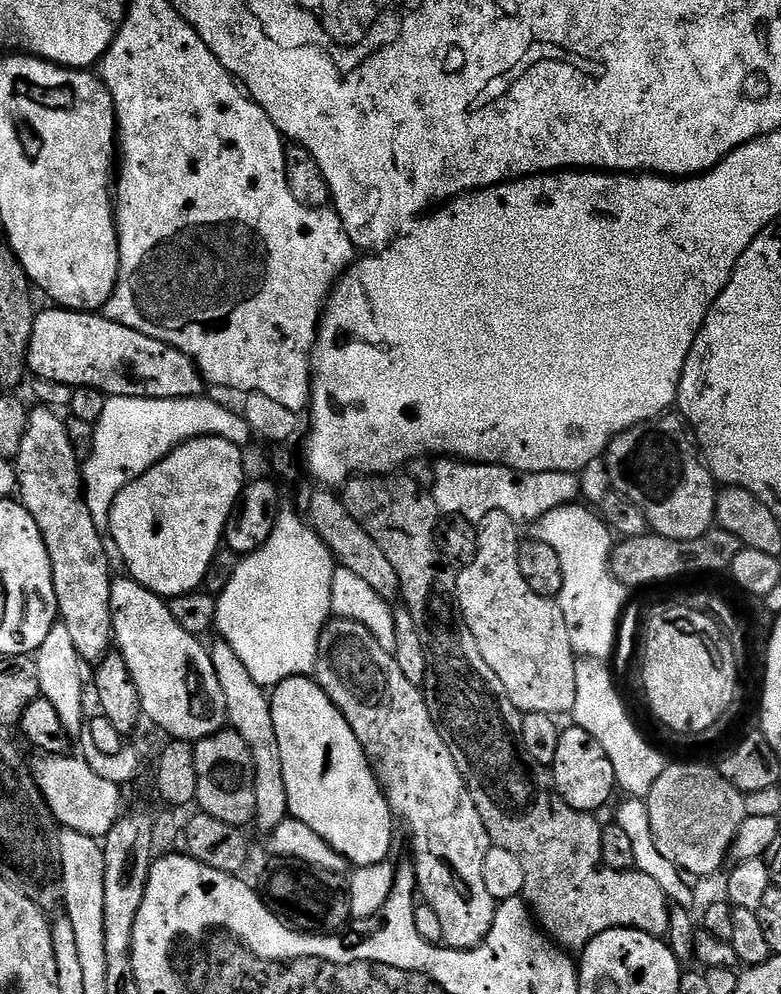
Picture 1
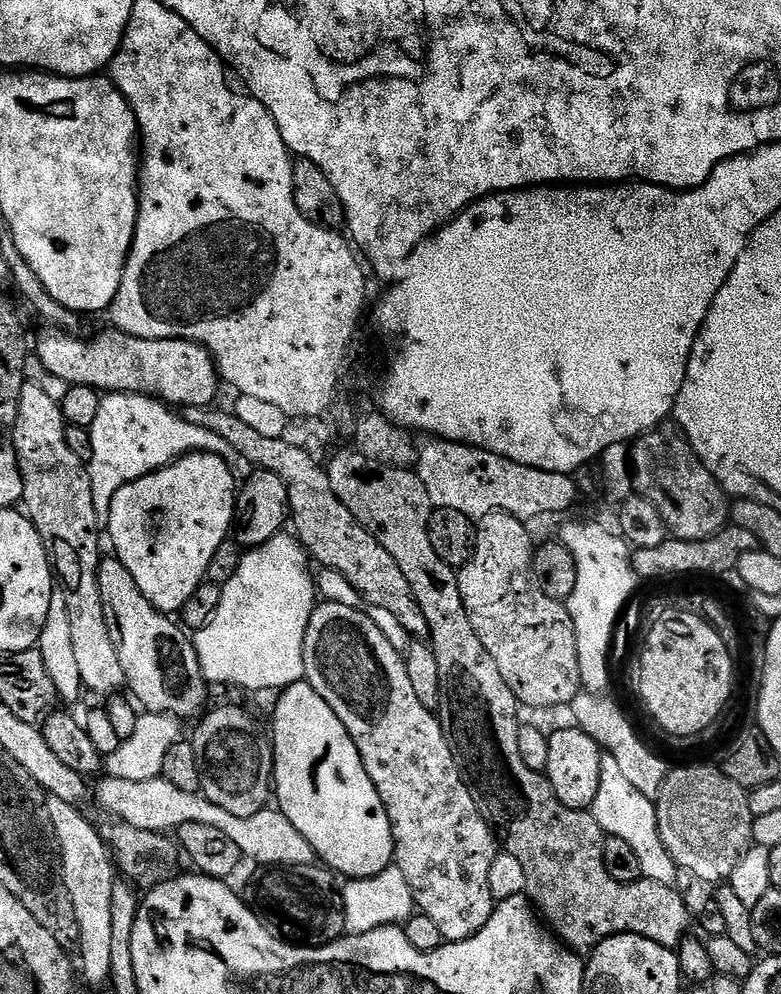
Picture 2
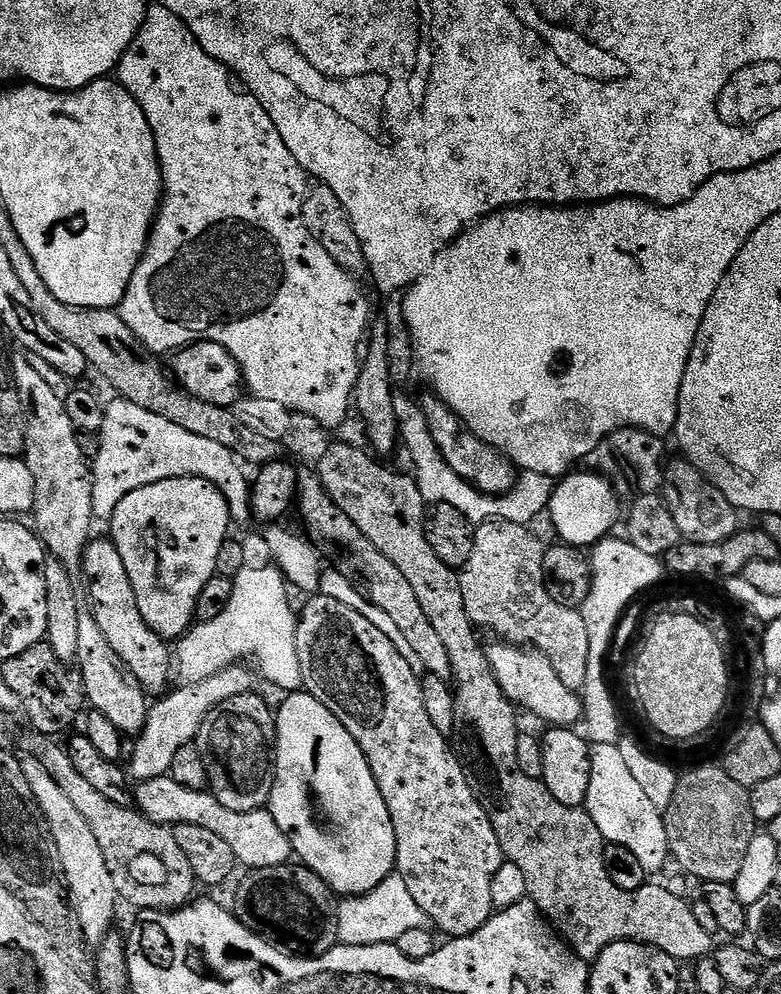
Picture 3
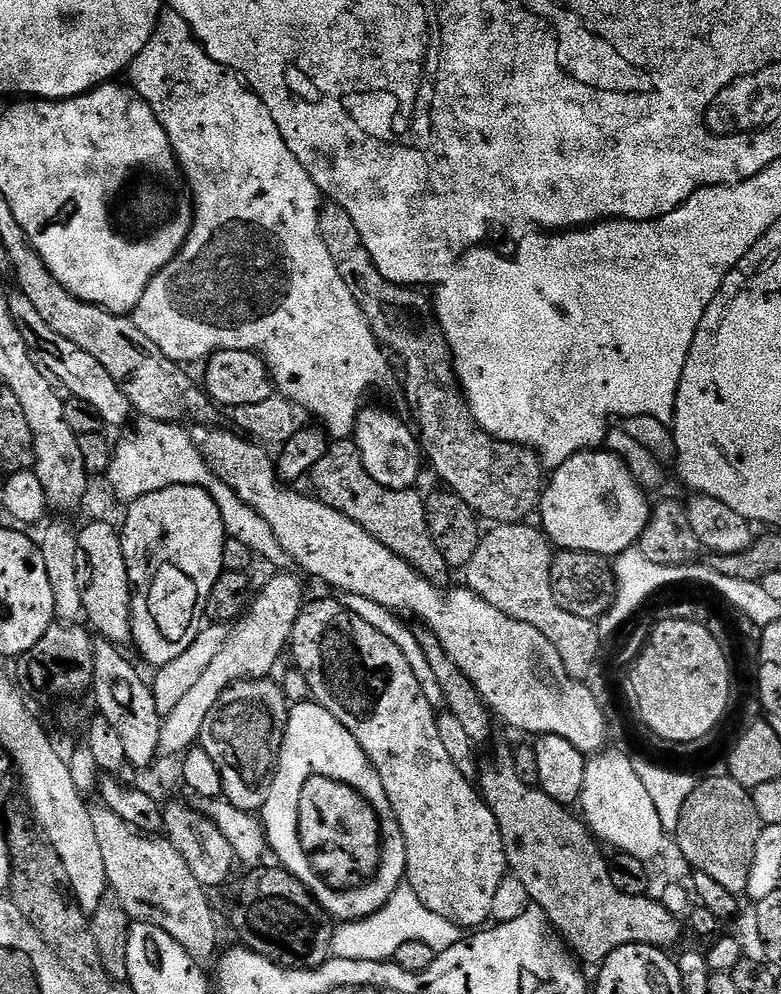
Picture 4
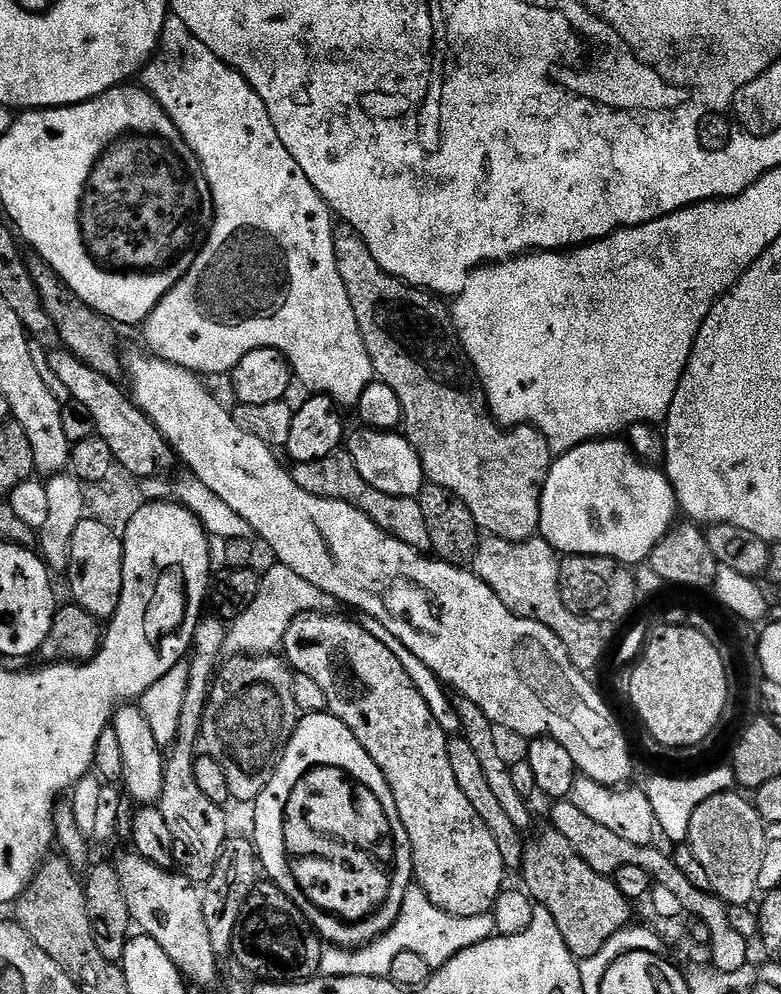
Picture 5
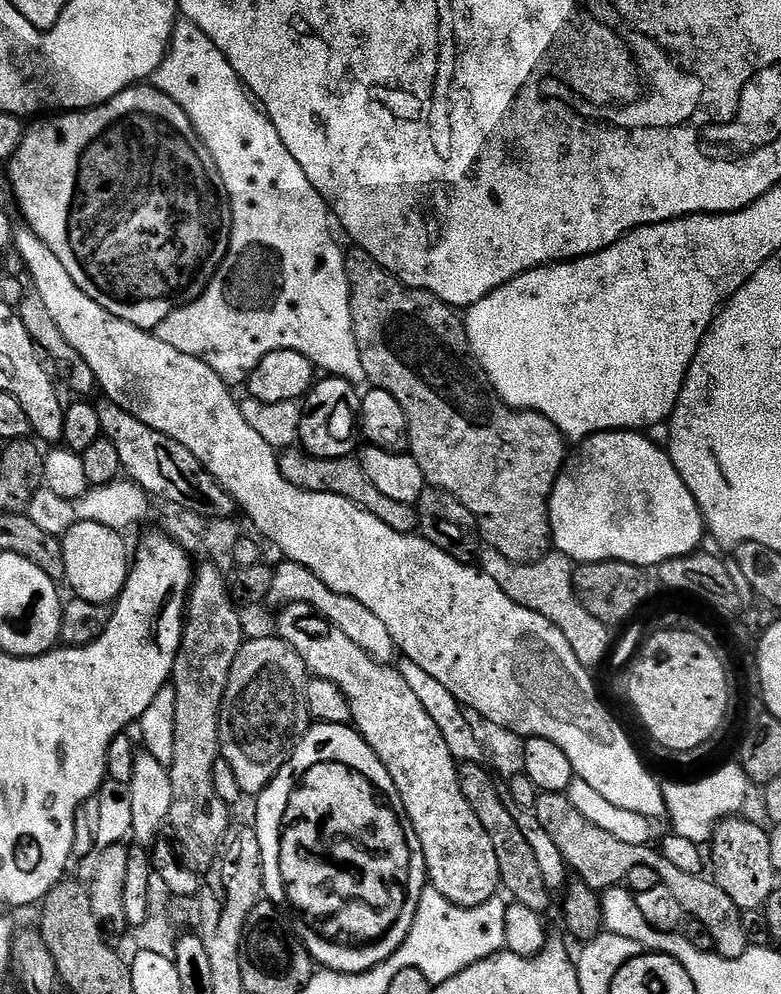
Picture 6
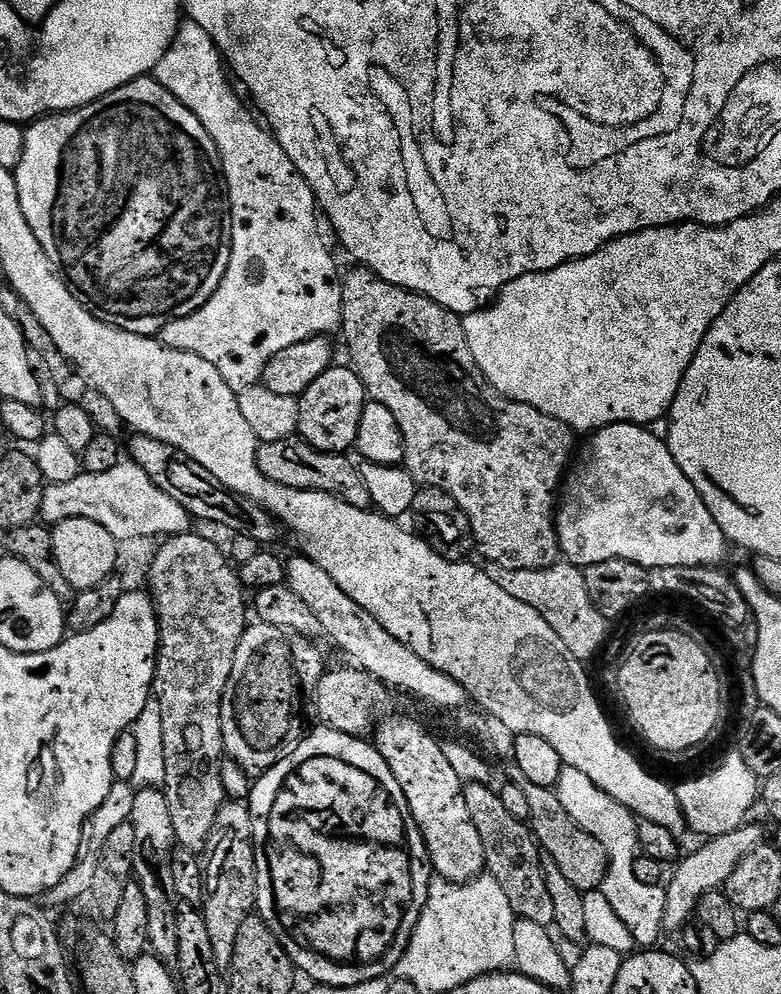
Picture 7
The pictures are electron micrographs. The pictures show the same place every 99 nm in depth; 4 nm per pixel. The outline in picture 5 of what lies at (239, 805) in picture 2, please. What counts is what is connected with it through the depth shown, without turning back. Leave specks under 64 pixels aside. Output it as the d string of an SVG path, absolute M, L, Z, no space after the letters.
M276 654L233 656L225 659L215 673L210 685L208 704L200 722L200 736L202 744L204 740L208 747L205 748L207 755L213 756L222 770L226 770L226 782L230 782L230 797L233 801L254 802L259 798L300 723L302 713L298 702L294 702L293 675L293 669Z

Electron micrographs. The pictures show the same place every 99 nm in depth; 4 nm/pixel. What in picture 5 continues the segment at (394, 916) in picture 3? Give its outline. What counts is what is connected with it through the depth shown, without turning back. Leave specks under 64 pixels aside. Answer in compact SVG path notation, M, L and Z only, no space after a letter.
M413 886L406 890L406 898L402 902L402 910L388 932L371 940L369 944L355 948L339 946L325 947L320 959L319 975L329 976L378 976L387 977L392 970L394 958L403 952L418 954L427 962L429 969L441 968L450 958L454 958L462 950L488 940L496 932L496 923L490 914L481 916L455 916L444 912L430 900L428 895Z

